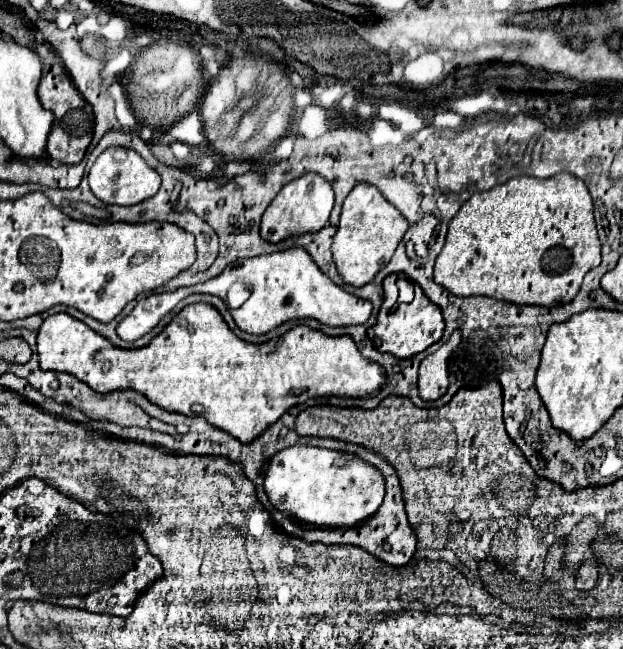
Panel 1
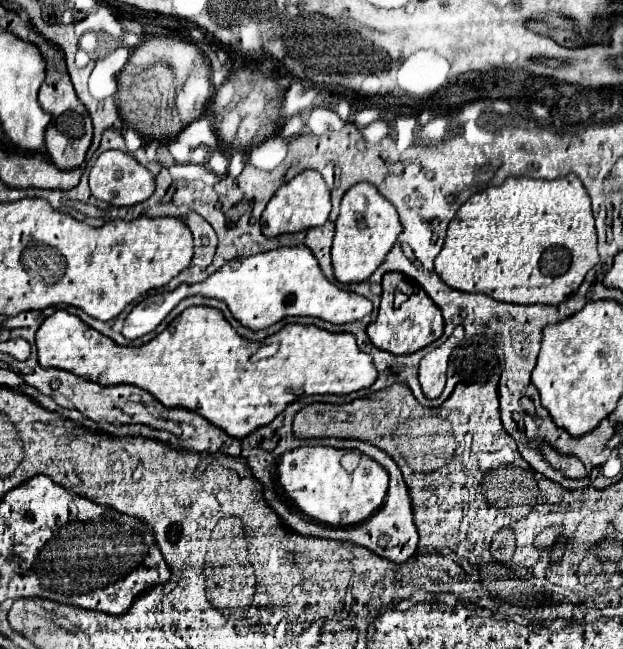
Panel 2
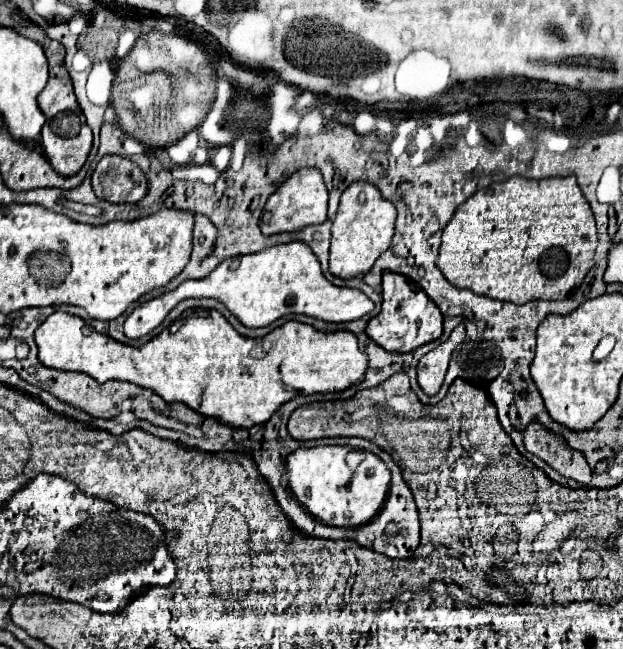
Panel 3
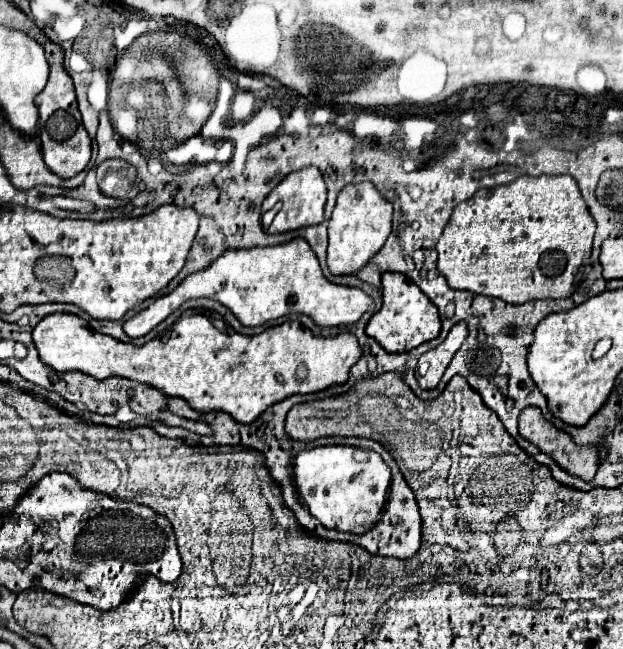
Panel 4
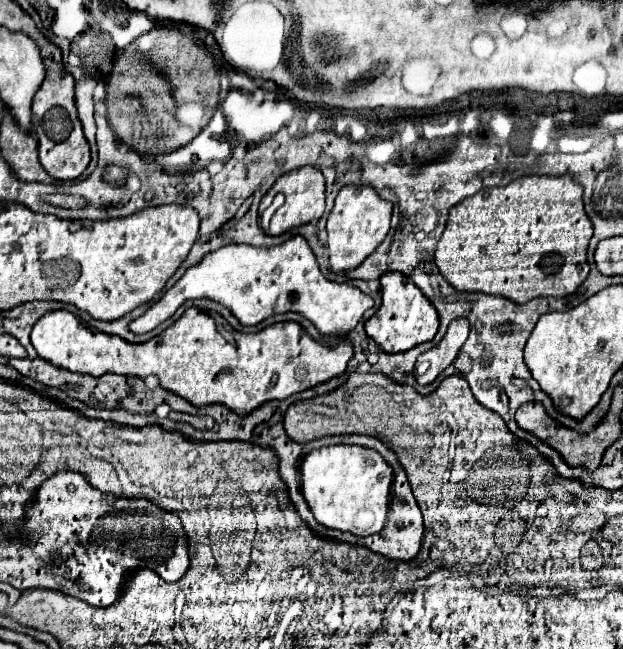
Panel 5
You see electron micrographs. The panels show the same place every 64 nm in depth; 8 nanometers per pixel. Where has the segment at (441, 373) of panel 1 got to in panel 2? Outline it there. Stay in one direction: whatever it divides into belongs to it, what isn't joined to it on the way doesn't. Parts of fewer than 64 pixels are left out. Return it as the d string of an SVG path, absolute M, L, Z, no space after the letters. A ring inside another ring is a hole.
M456 326L452 336L438 346L436 350L428 352L420 360L420 386L424 390L426 398L438 398L444 390L446 384L446 368L448 368L448 358L454 350L454 346L464 338L464 326Z

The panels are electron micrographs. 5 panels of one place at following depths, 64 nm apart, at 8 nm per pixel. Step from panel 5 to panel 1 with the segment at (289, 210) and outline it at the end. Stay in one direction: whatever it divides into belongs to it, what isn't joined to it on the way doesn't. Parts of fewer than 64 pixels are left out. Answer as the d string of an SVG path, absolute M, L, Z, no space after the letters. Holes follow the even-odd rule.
M304 174L292 182L288 182L276 198L270 202L262 216L260 236L268 242L280 242L288 236L300 236L306 232L318 232L330 218L334 206L334 192L332 186L320 174Z

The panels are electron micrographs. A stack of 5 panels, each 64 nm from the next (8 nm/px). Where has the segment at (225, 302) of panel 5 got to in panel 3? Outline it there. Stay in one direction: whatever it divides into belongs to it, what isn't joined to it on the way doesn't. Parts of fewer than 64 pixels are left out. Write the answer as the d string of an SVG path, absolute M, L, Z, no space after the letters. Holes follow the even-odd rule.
M290 242L272 246L254 254L240 254L222 260L206 278L186 280L176 290L166 292L142 306L138 306L124 322L128 338L140 338L152 332L162 320L186 298L216 298L220 300L244 326L262 328L286 314L306 314L324 322L340 324L362 318L374 310L374 302L356 288L338 288L330 284L320 270L320 262L304 242Z

